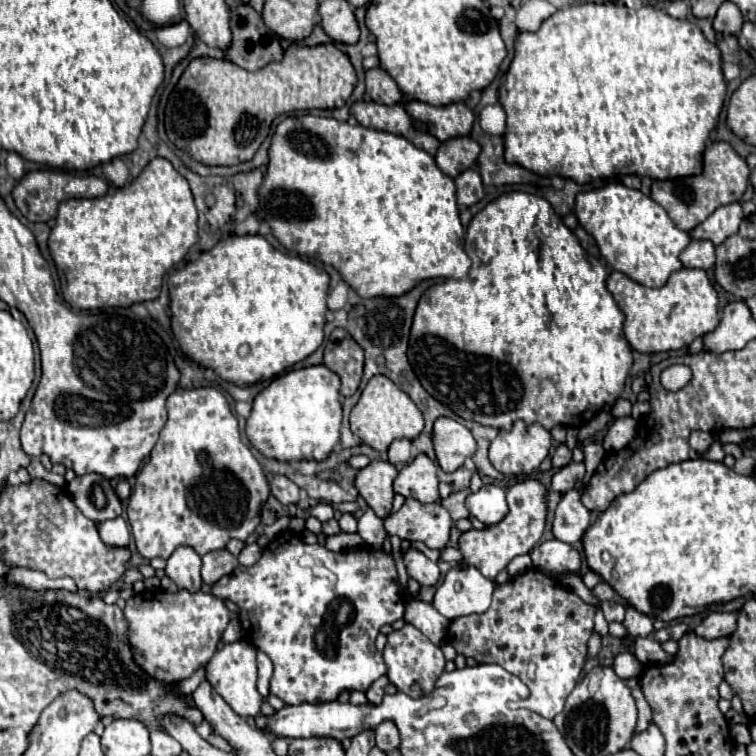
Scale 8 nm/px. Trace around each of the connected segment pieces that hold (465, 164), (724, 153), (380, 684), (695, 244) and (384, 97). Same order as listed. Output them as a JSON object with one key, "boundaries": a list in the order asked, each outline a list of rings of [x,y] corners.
{"boundaries":[[[[457,137],[445,141],[437,151],[437,165],[449,177],[459,177],[465,169],[475,167],[481,147],[471,137]]],[[[715,141],[715,143],[709,143],[707,147],[717,147],[717,149],[707,149],[705,151],[703,173],[699,173],[695,177],[683,177],[683,179],[653,181],[653,185],[651,185],[653,201],[657,201],[667,211],[671,221],[685,233],[689,233],[691,229],[701,225],[721,205],[741,201],[741,197],[743,197],[743,193],[749,185],[751,169],[747,167],[745,159],[739,157],[729,143]]],[[[379,677],[369,689],[367,689],[367,703],[371,703],[371,705],[379,705],[381,703],[381,697],[385,695],[383,691],[385,691],[385,687],[387,687],[387,677]]],[[[693,239],[687,249],[679,255],[683,267],[695,267],[695,269],[709,269],[715,265],[715,245],[711,241]]],[[[383,69],[367,71],[367,95],[375,103],[383,105],[397,105],[403,101],[403,93],[399,91],[397,83]]]]}

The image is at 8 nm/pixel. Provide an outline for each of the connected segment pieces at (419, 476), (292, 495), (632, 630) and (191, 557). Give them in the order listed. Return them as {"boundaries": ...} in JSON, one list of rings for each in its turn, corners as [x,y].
{"boundaries":[[[[417,455],[399,471],[393,489],[403,497],[411,497],[421,503],[439,501],[435,463],[427,455]]],[[[273,475],[273,479],[269,481],[269,487],[271,487],[271,495],[277,501],[281,501],[283,505],[299,501],[301,489],[291,479],[287,479],[285,475]]],[[[633,607],[627,609],[623,625],[627,627],[631,637],[649,637],[653,633],[653,619]]],[[[181,545],[173,551],[173,555],[167,559],[165,573],[171,577],[179,589],[199,591],[201,589],[201,557],[195,549],[189,549],[189,545]]]]}

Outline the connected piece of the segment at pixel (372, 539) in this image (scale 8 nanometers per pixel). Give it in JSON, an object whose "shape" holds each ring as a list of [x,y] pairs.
{"shape":[[[365,509],[363,517],[359,519],[359,531],[357,531],[363,541],[371,547],[371,549],[381,549],[387,533],[383,529],[383,519],[379,519],[371,509]]]}

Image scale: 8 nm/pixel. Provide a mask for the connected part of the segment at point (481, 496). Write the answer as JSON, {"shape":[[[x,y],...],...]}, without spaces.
{"shape":[[[483,485],[477,493],[471,493],[467,497],[467,507],[471,515],[485,525],[495,525],[509,513],[505,491],[497,485]]]}

